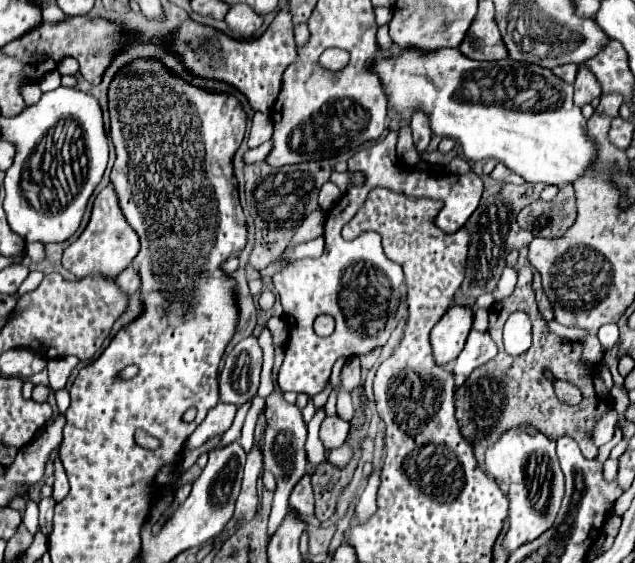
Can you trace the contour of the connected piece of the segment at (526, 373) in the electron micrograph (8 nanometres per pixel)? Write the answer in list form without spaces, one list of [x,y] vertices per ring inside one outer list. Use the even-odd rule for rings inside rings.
[[[521,268],[515,292],[509,298],[495,302],[489,308],[489,318],[491,318],[489,334],[493,342],[499,346],[499,354],[487,364],[473,370],[471,376],[465,380],[465,384],[461,384],[455,392],[455,416],[459,416],[457,422],[461,428],[461,434],[473,446],[483,446],[487,450],[507,430],[527,424],[543,432],[549,440],[559,440],[563,436],[573,438],[579,444],[583,456],[593,460],[597,456],[597,446],[591,442],[591,430],[595,422],[601,418],[601,412],[605,412],[611,406],[611,394],[603,386],[599,374],[595,374],[595,366],[591,366],[591,370],[587,370],[587,366],[579,366],[581,362],[579,342],[563,340],[547,330],[545,318],[537,310],[535,292],[531,288],[531,278],[533,278],[531,268]],[[513,310],[523,310],[533,320],[533,346],[521,356],[505,354],[503,342],[501,342],[503,324]],[[545,370],[551,370],[555,378],[567,380],[575,384],[577,388],[581,388],[581,394],[583,394],[581,406],[573,408],[573,406],[561,404],[555,398],[551,380],[547,380]]]

